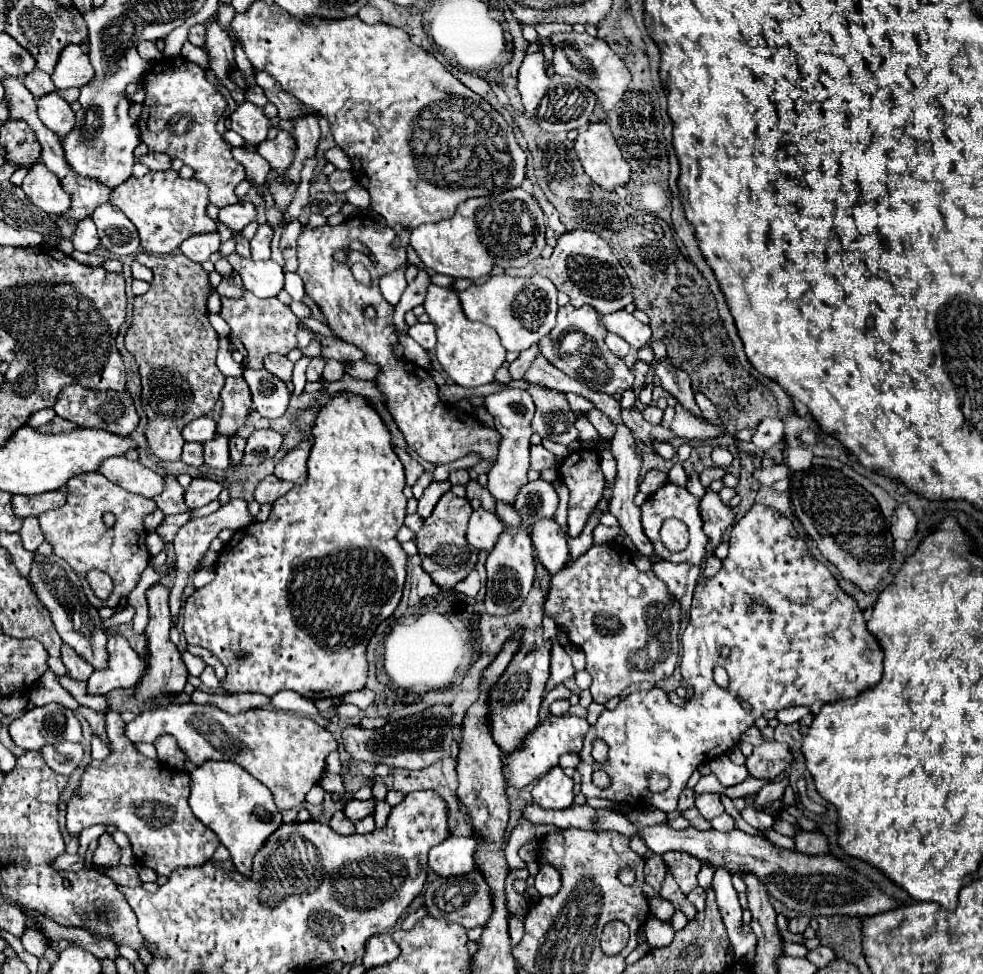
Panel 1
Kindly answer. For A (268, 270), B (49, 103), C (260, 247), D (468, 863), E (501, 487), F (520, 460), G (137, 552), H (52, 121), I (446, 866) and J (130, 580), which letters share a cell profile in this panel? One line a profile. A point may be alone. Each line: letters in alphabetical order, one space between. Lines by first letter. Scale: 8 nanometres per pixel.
A
B H
C
D I
E F
G J

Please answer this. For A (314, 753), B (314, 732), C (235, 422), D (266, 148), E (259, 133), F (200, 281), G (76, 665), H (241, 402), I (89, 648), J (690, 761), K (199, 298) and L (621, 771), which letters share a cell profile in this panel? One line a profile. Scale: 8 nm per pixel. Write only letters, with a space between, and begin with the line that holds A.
A B
C H
D
E
F K
G
I
J L

